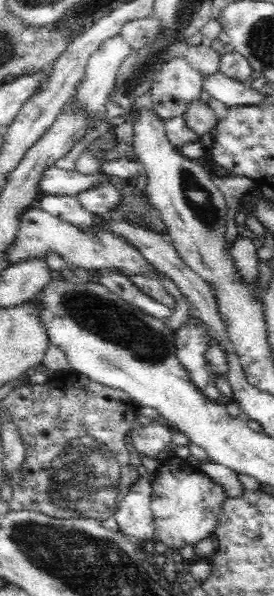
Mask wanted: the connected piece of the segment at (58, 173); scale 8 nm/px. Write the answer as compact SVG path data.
M56 165L46 168L42 172L39 184L39 194L64 194L76 196L81 192L102 185L116 185L122 188L126 185L132 185L133 178L117 178L110 176L100 168L90 174L80 172L78 169L64 170Z

